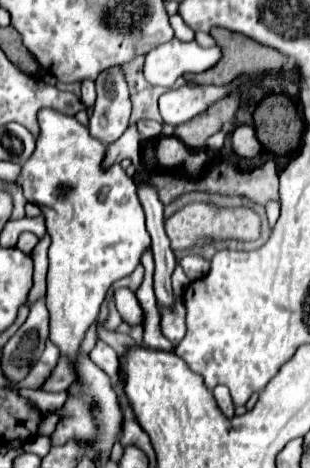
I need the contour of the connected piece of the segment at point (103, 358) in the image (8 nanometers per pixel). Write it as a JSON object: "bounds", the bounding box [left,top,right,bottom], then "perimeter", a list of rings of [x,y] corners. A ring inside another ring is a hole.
{"bounds":[91,342,119,380],"perimeter":[[[97,342],[97,346],[91,350],[91,360],[111,378],[117,380],[119,376],[119,358],[113,348],[109,348],[105,342]]]}

